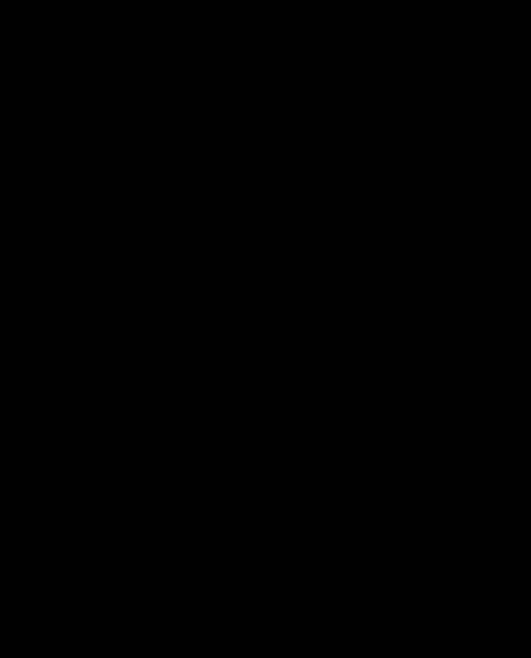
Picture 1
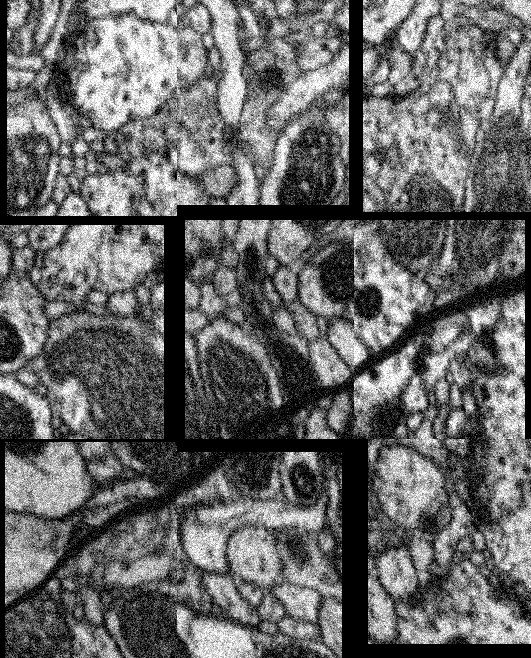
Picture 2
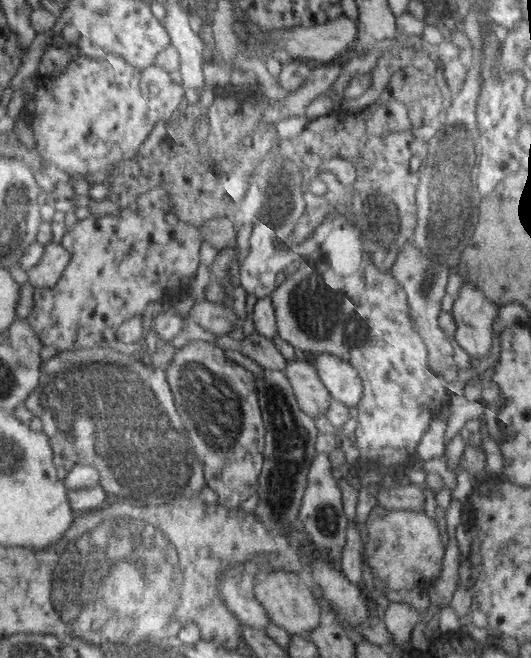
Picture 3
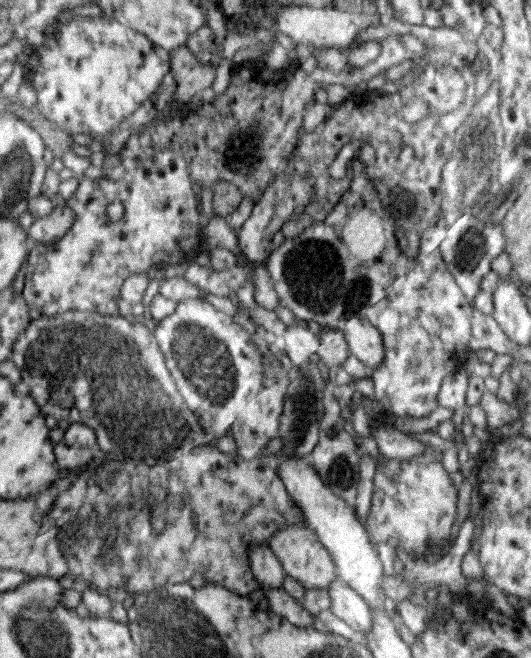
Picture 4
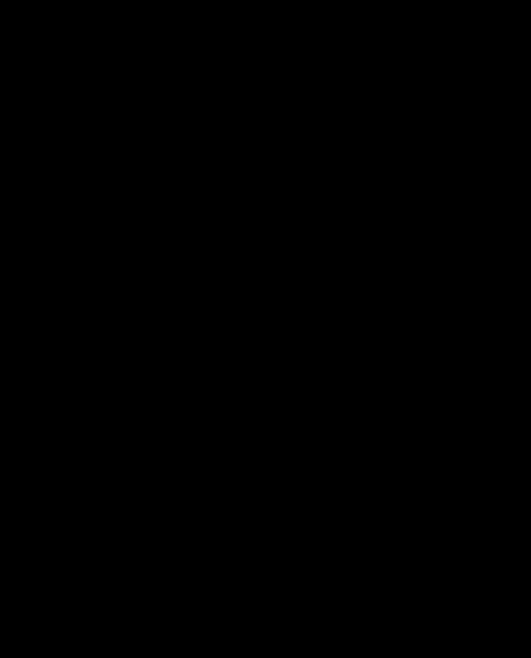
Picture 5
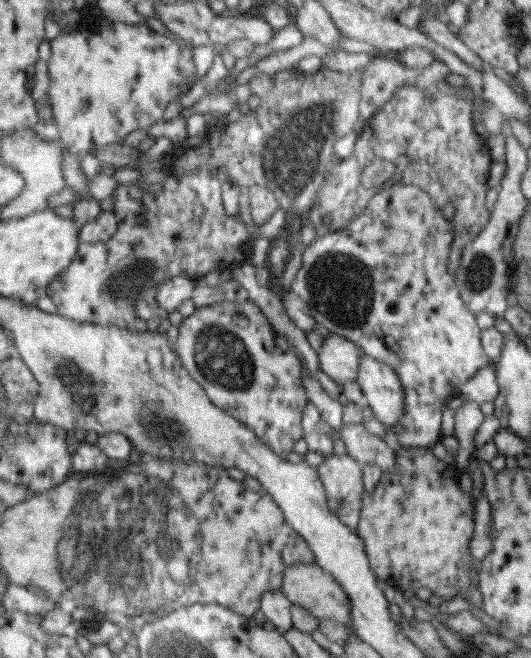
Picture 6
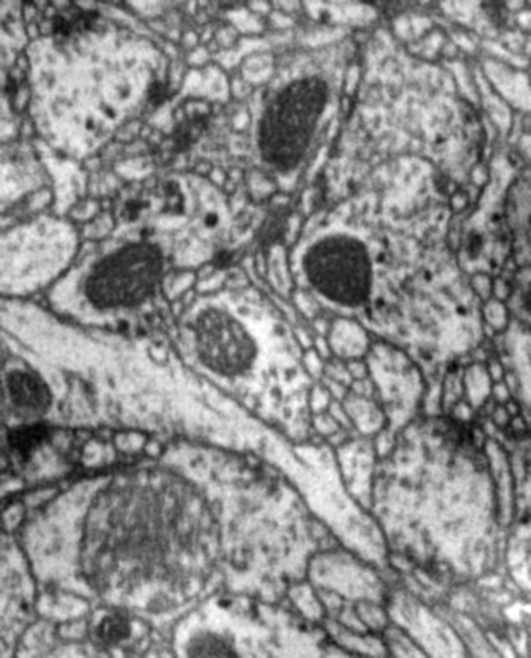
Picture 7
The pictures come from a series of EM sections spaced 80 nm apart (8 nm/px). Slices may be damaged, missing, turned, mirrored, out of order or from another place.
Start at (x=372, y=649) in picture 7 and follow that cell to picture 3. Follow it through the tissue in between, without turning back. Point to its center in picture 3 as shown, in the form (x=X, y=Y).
(x=265, y=649)

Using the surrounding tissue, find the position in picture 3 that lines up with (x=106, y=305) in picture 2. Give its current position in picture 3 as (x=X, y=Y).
(x=106, y=338)

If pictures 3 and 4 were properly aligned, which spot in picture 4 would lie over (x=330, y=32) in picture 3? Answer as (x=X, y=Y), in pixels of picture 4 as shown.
(x=358, y=20)

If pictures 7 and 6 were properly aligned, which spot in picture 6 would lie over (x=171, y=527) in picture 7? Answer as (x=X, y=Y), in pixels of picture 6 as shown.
(x=155, y=533)

